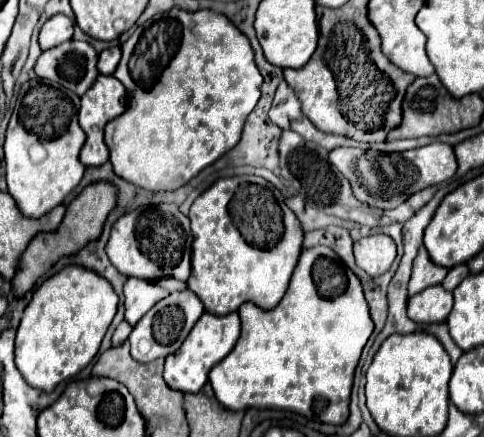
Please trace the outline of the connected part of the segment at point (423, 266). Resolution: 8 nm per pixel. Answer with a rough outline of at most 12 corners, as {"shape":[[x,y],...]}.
{"shape":[[420,248],[408,294],[442,284],[448,270],[436,266]]}

